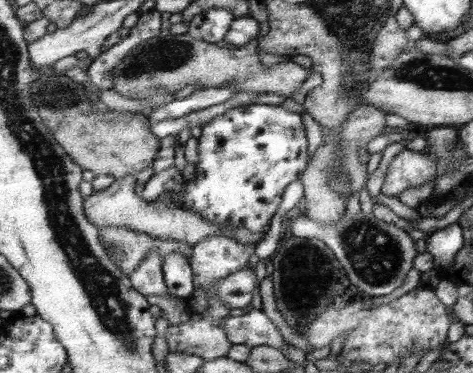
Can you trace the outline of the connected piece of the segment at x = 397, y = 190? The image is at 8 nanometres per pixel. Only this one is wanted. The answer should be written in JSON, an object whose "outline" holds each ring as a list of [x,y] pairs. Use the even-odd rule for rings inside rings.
{"outline":[[[405,148],[389,164],[381,191],[398,197],[402,191],[425,184],[437,170],[434,157]]]}

